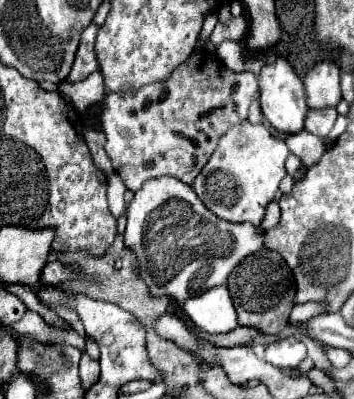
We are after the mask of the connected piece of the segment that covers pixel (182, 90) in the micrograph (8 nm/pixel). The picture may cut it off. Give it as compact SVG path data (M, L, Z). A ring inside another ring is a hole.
M197 51L189 57L189 61L179 65L177 71L173 71L171 77L165 81L147 85L139 89L137 93L127 93L127 91L121 95L109 93L103 103L101 123L107 135L105 153L109 155L115 173L125 181L127 189L131 191L137 191L143 185L143 181L161 177L161 175L173 175L175 179L191 185L199 169L203 169L203 165L209 161L209 157L217 149L219 137L229 127L247 119L247 107L257 97L257 89L259 89L259 81L253 73L233 73L227 67L223 67L223 63L217 59L215 53Z

